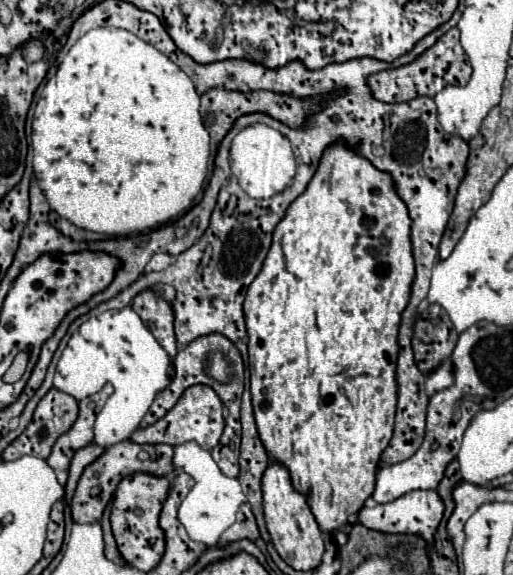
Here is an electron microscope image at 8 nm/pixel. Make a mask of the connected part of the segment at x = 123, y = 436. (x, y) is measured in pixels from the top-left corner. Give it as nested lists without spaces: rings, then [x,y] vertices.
[[[124,306],[120,310],[108,310],[86,320],[68,340],[56,372],[62,374],[62,384],[110,382],[114,386],[114,392],[106,400],[106,406],[98,416],[98,424],[94,426],[94,442],[102,448],[108,448],[130,438],[132,412],[146,412],[152,404],[152,398],[156,398],[170,384],[170,366],[170,354],[166,354],[166,350],[156,342],[140,316],[130,306]]]

